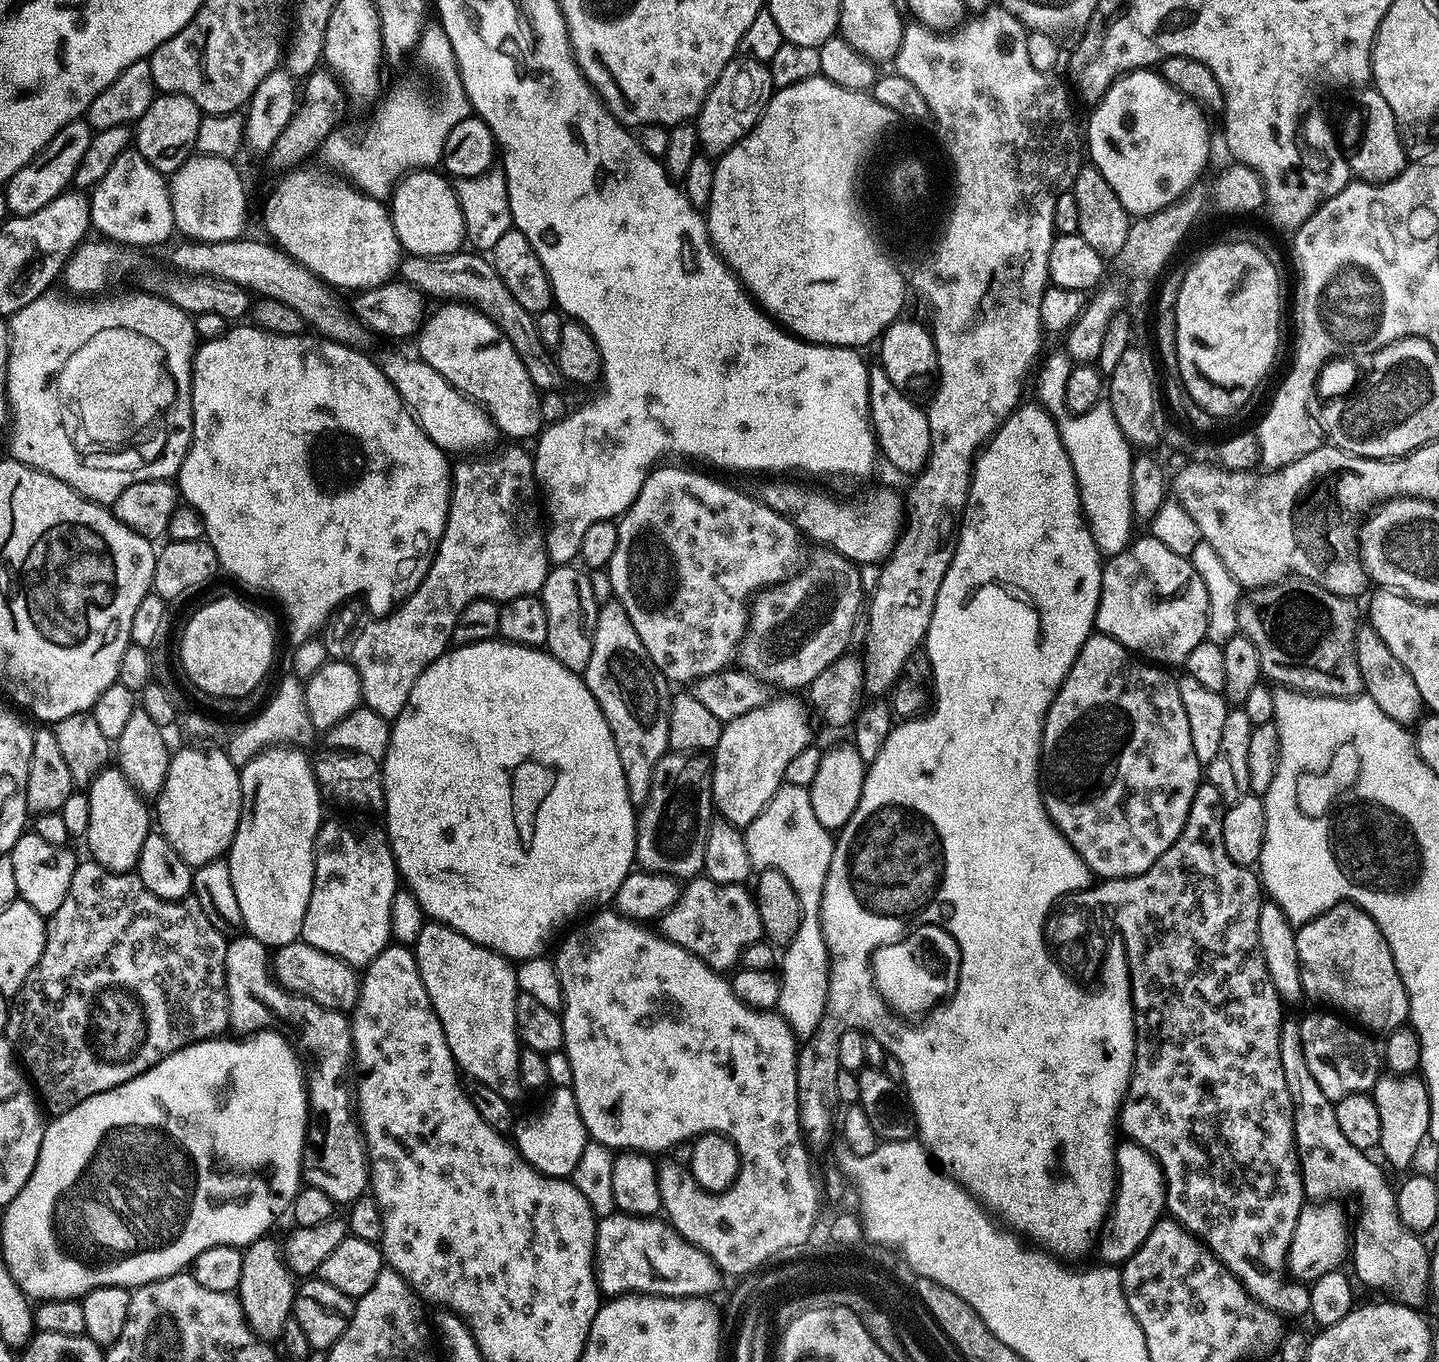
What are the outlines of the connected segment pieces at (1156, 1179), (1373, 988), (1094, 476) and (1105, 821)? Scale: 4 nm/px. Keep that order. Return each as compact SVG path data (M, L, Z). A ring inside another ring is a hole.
M1131 1142L1117 1143L1115 1173L1114 1199L1110 1207L1112 1232L1104 1230L1098 1236L1100 1256L1108 1266L1123 1265L1131 1258L1166 1212L1164 1172L1160 1169L1160 1163L1144 1147Z
M1347 902L1335 904L1321 916L1299 925L1296 949L1300 959L1300 981L1304 987L1305 997L1313 996L1324 1003L1321 1005L1334 1006L1337 1013L1351 1018L1359 1027L1372 1034L1393 1032L1408 1020L1408 995L1394 966L1394 954L1382 930L1378 930L1374 918L1370 918L1370 914L1363 912L1358 905Z
M1097 406L1065 417L1058 424L1060 441L1074 470L1076 488L1080 491L1080 507L1084 510L1084 519L1097 548L1105 557L1111 558L1124 551L1134 539L1130 482L1134 448L1122 434L1111 408L1107 406Z
M1093 634L1082 646L1074 666L1070 666L1070 674L1066 674L1054 702L1048 707L1044 719L1044 733L1040 739L1039 770L1042 777L1044 809L1048 811L1049 818L1059 832L1068 839L1072 849L1084 859L1088 871L1097 877L1121 880L1123 876L1137 876L1150 870L1150 866L1154 866L1154 862L1158 862L1158 858L1166 854L1166 850L1178 838L1178 834L1182 834L1182 826L1190 814L1190 802L1194 802L1194 790L1202 782L1202 766L1194 754L1194 745L1190 743L1190 725L1186 722L1186 709L1182 706L1182 698L1178 698L1177 677L1168 672L1171 671L1137 658L1112 636Z

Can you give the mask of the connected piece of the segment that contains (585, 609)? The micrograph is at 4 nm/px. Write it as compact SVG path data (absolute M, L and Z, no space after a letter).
M561 564L548 573L538 593L546 606L546 651L563 668L577 674L590 669L590 654L594 650L594 630L598 605L592 589L592 577L583 567Z

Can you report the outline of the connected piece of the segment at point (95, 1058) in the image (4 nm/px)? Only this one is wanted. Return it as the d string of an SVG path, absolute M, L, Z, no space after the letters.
M91 858L81 859L73 872L69 890L63 899L64 908L50 916L46 927L48 937L44 943L44 953L36 969L26 978L26 982L11 1001L12 1013L8 1016L6 1035L12 1042L13 1049L29 1081L34 1085L43 1107L53 1117L61 1116L66 1110L78 1106L94 1094L102 1094L119 1084L130 1082L138 1074L150 1070L170 1054L182 1050L191 1044L211 1040L229 1031L230 998L226 986L226 962L230 959L228 944L219 932L214 921L204 913L203 906L194 898L183 900L159 900L150 890L146 890L139 876L132 872L109 872Z

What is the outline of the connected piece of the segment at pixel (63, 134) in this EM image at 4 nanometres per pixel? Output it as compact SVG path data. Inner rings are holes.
M81 118L62 126L54 138L43 150L36 155L33 160L26 162L18 174L14 174L8 179L6 187L3 189L4 200L8 203L9 213L12 216L25 216L34 214L42 210L54 198L58 198L63 192L69 191L72 179L76 176L76 171L80 168L80 163L88 156L88 151L92 148L92 136L94 130L89 126L87 119Z

